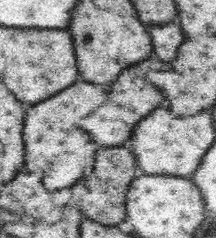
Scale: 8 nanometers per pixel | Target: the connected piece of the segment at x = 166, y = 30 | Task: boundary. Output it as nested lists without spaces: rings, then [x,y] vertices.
[[[177,22],[164,25],[147,26],[153,44],[153,57],[163,62],[171,61],[177,53],[180,43],[187,37]]]

